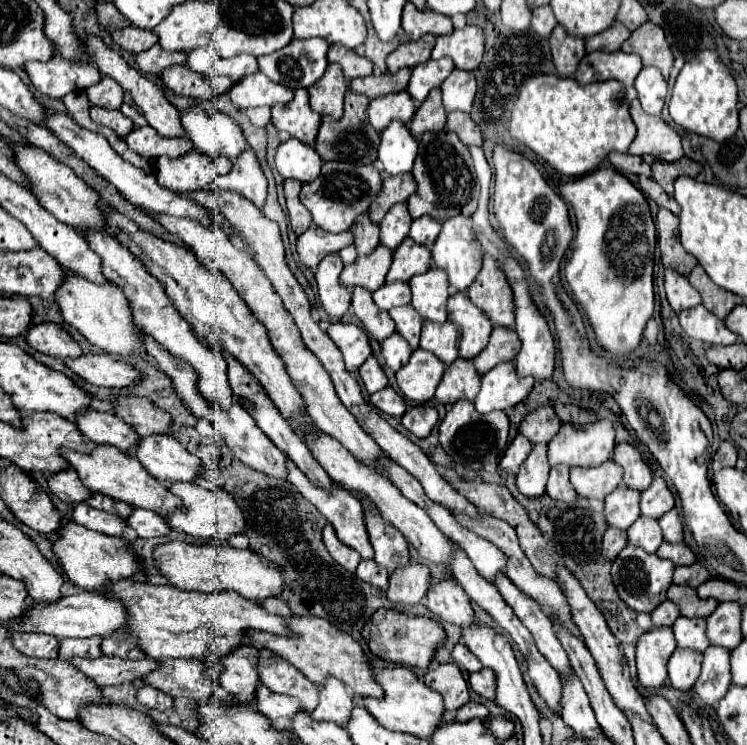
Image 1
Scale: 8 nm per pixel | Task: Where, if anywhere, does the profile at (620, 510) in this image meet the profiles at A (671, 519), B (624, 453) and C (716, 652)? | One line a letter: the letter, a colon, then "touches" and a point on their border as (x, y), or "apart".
A: apart
B: touches (630, 487)
C: apart

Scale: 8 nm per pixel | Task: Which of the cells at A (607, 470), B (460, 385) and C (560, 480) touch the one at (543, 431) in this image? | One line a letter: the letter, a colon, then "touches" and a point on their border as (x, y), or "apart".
A: apart
B: apart
C: apart

